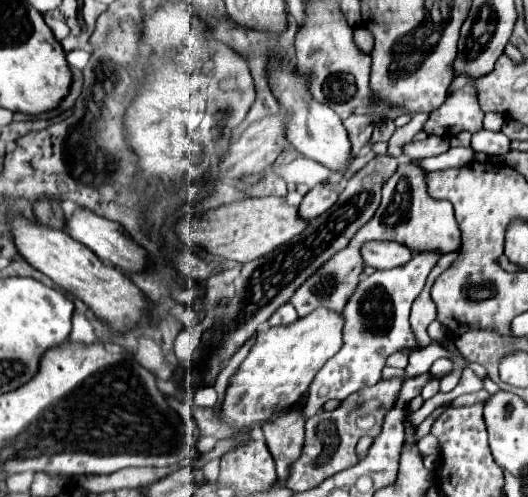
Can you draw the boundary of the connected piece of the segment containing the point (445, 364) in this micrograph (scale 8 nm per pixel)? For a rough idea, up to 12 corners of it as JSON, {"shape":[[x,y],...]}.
{"shape":[[440,358],[433,363],[430,372],[442,378],[452,371],[454,363],[449,358]]}

